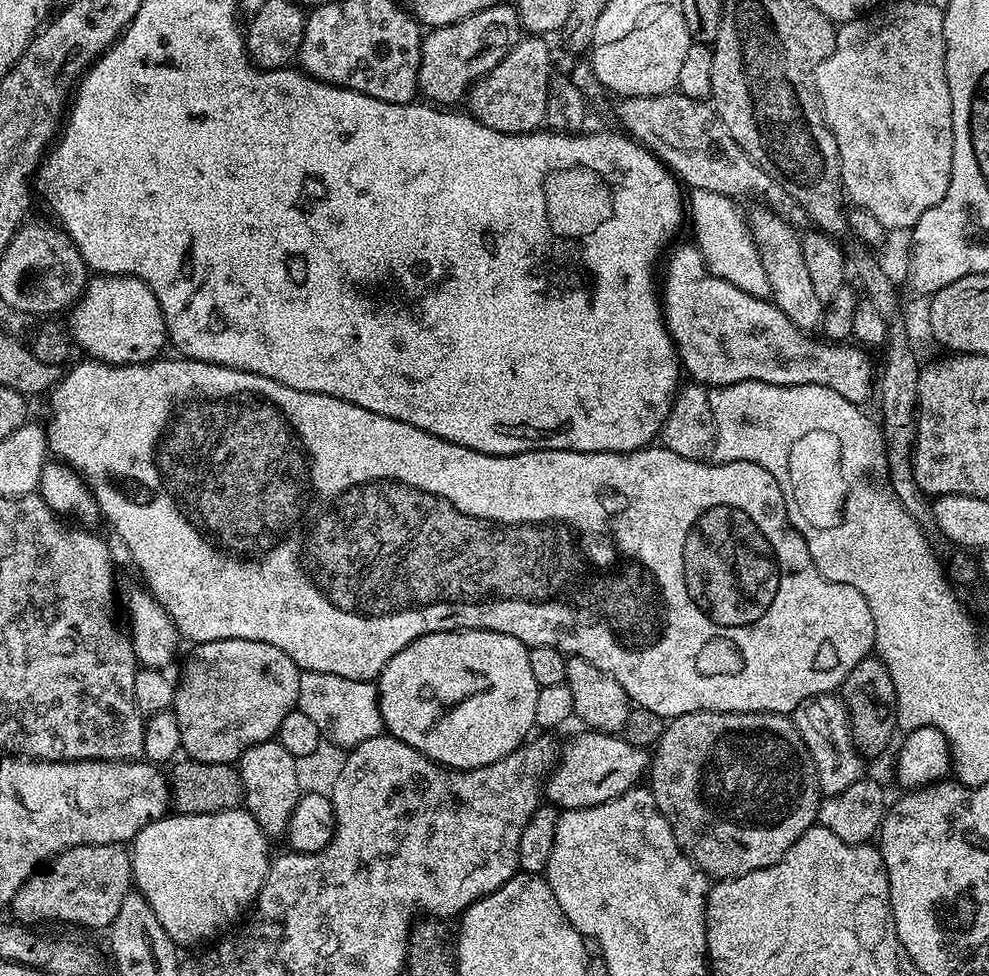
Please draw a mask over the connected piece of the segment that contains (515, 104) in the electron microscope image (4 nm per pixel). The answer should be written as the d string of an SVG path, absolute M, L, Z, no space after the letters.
M531 34L525 35L490 70L488 76L477 80L468 90L467 111L482 126L490 130L505 132L511 136L522 136L537 131L545 123L548 81L554 75L552 56L548 53L547 39Z

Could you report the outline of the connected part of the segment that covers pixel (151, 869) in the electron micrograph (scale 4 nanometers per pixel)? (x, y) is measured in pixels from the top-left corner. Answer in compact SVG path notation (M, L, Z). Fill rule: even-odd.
M243 807L214 814L165 814L161 820L150 822L138 830L130 842L132 883L135 891L141 892L146 902L150 902L150 910L154 910L158 922L162 922L162 930L170 934L175 944L203 945L227 933L233 927L231 924L255 905L256 895L262 890L268 873L268 844L269 837Z

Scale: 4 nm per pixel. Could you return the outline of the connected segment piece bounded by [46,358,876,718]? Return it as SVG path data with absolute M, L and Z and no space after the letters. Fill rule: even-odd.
M84 358L81 364L73 363L61 375L54 391L47 397L48 408L52 413L48 416L46 431L48 433L48 451L54 454L57 461L63 462L80 475L80 479L87 483L92 497L100 508L100 515L116 527L122 543L128 547L134 563L140 567L144 575L143 583L147 591L166 610L173 624L180 631L185 641L192 640L196 644L205 644L211 640L253 640L254 642L270 642L270 646L278 646L304 672L321 672L322 674L338 674L338 678L351 680L375 681L380 671L410 642L420 636L435 632L460 632L463 628L481 628L487 632L501 632L510 634L510 638L518 638L518 642L534 646L554 646L568 656L577 656L590 666L598 666L602 674L610 674L626 690L629 701L637 708L654 710L654 714L671 718L690 714L691 712L778 712L791 714L803 700L811 696L832 694L843 685L844 679L866 657L873 655L876 646L874 634L874 618L870 614L870 606L866 606L866 598L854 590L854 586L846 586L842 582L830 582L814 566L814 558L810 558L810 550L798 534L798 530L788 520L788 511L782 498L782 490L770 474L762 466L747 460L746 462L705 462L682 458L682 454L674 454L663 446L649 446L639 448L637 452L571 452L570 450L534 450L533 452L519 452L513 456L491 456L478 450L470 450L466 446L458 446L454 442L446 442L426 430L418 430L406 422L398 422L394 418L386 418L382 414L374 414L370 410L362 410L362 406L339 400L326 394L317 392L303 392L294 390L290 386L282 386L270 378L258 375L257 372L243 372L237 368L226 368L222 364L207 364L201 360L175 358L164 360L157 358L151 364L104 364L101 360Z

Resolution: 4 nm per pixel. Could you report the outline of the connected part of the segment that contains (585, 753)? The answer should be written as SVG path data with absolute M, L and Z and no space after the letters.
M591 730L581 731L581 736L576 736L572 740L572 745L568 749L559 753L556 767L546 781L546 796L551 803L561 810L570 808L589 808L598 806L602 802L610 802L622 794L629 792L631 788L637 787L640 780L645 779L650 768L650 756L645 749L630 746L623 735L611 732L593 732Z

